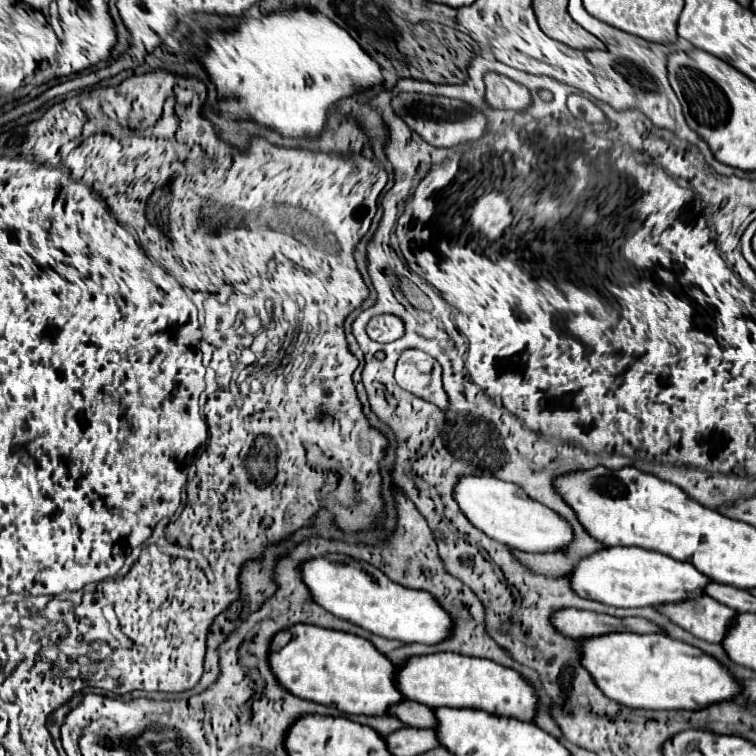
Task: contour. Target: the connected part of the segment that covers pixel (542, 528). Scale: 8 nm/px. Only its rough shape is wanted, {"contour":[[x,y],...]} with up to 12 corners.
{"contour":[[495,476],[455,500],[475,528],[523,552],[559,552],[571,524]]}

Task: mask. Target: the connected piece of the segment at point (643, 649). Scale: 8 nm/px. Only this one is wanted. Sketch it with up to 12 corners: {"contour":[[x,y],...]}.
{"contour":[[665,634],[581,640],[611,700],[697,710],[733,700],[717,658]]}

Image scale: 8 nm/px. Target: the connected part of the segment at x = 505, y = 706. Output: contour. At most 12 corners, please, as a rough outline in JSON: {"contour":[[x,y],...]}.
{"contour":[[455,652],[409,658],[405,698],[525,722],[539,698],[519,672]]}

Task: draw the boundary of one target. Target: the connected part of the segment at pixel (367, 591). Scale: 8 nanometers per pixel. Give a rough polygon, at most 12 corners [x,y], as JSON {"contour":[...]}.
{"contour":[[369,562],[303,564],[313,600],[377,636],[439,644],[453,618]]}

